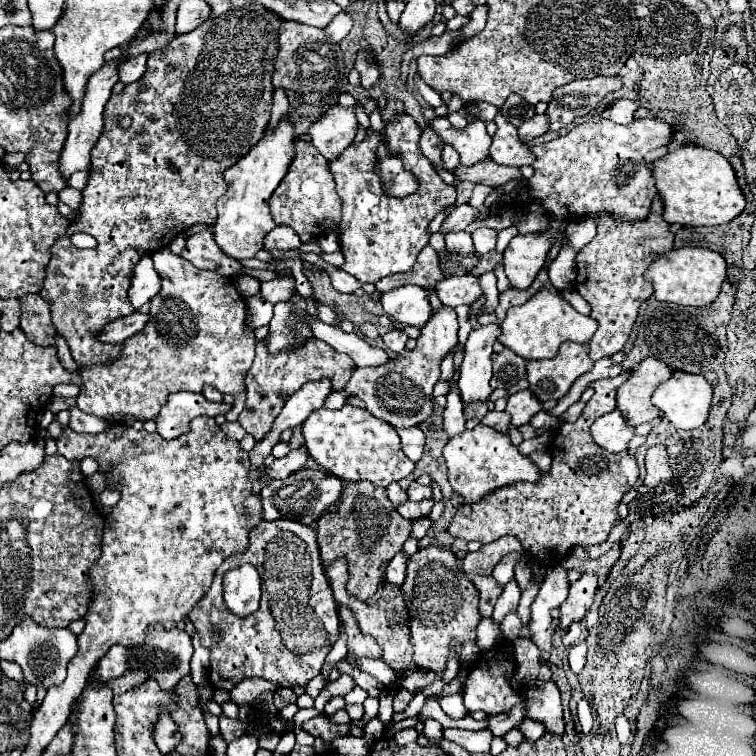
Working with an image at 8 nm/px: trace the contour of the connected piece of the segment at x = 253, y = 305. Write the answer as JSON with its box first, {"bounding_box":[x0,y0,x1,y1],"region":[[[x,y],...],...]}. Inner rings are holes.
{"bounding_box":[248,295,272,329],"region":[[[254,295],[248,299],[248,325],[252,329],[258,329],[262,325],[268,325],[272,319],[272,305],[262,301],[260,295]]]}

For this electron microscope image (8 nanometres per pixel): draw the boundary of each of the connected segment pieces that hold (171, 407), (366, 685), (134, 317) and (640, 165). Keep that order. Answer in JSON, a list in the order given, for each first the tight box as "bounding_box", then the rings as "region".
[{"bounding_box":[156,393,230,439],"region":[[[172,393],[162,405],[160,415],[156,417],[156,433],[164,439],[174,439],[182,433],[188,433],[188,423],[198,415],[216,417],[218,413],[228,413],[230,405],[208,403],[202,393]]]},{"bounding_box":[337,659,384,697],"region":[[[344,659],[340,660],[337,664],[340,673],[349,674],[354,678],[355,684],[364,689],[369,696],[379,697],[382,690],[384,689],[383,684],[378,682],[378,680],[365,673],[360,671],[357,668],[354,668],[352,665],[347,663]]]},{"bounding_box":[96,313,148,345],"region":[[[132,313],[132,315],[128,315],[128,317],[114,319],[112,323],[104,325],[104,329],[100,331],[100,335],[96,335],[96,339],[100,339],[100,343],[116,345],[116,343],[122,343],[126,337],[134,335],[136,331],[144,329],[146,323],[148,323],[148,315]]]},{"bounding_box":[528,117,672,223],"region":[[[590,117],[588,121],[572,127],[566,135],[556,137],[548,143],[532,147],[536,161],[532,163],[534,175],[528,179],[528,195],[534,203],[540,203],[542,209],[560,221],[568,219],[594,219],[600,221],[602,213],[612,217],[616,223],[642,221],[650,211],[650,203],[656,195],[652,183],[652,173],[644,163],[644,155],[656,147],[668,145],[672,141],[672,127],[662,119],[634,119],[628,125],[618,125],[604,117]]]}]

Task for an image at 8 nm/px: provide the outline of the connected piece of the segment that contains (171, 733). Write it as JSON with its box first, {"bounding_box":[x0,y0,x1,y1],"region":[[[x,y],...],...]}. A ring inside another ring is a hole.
{"bounding_box":[156,713,180,753],"region":[[[160,713],[160,719],[156,723],[156,745],[160,747],[160,751],[168,753],[172,751],[172,747],[180,741],[180,735],[176,731],[176,725],[172,723],[172,719],[168,717],[168,713]]]}

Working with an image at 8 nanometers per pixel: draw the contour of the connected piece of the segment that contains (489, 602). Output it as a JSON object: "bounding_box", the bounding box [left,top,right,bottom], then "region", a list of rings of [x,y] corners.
{"bounding_box":[472,575,502,619],"region":[[[480,575],[472,577],[472,583],[480,595],[480,605],[478,605],[480,615],[486,619],[492,617],[492,609],[494,609],[494,603],[496,603],[500,591],[502,591],[502,585],[498,585],[494,577],[480,577]]]}

